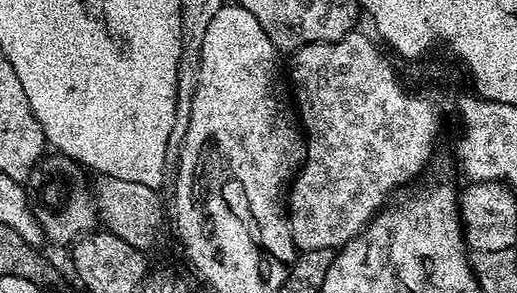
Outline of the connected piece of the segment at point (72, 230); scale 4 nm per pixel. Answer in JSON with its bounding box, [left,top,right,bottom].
[34,155,97,247]

